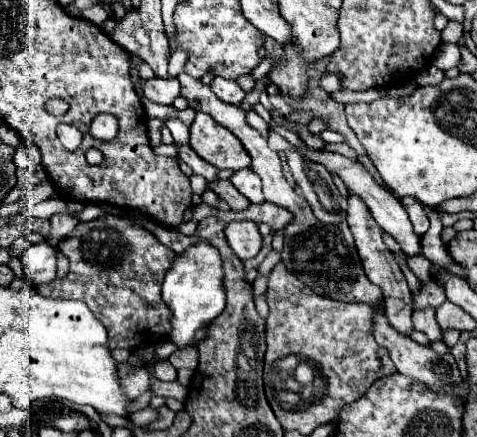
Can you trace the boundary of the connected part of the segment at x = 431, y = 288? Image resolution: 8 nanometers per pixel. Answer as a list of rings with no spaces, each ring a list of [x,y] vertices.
[[[431,280],[429,284],[423,284],[421,292],[419,294],[413,294],[413,306],[415,308],[439,308],[443,302],[445,302],[445,292],[443,292],[443,286],[435,280]]]

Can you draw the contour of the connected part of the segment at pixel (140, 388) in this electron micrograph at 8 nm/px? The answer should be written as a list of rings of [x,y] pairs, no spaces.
[[[129,362],[119,364],[119,380],[123,380],[123,388],[129,398],[137,398],[151,386],[151,376],[145,366],[133,366]]]

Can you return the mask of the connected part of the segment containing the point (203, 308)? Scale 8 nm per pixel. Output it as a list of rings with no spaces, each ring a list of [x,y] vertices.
[[[199,242],[187,250],[187,254],[177,256],[171,270],[163,280],[163,302],[171,310],[171,332],[167,338],[181,350],[191,348],[195,342],[197,330],[203,330],[211,320],[215,320],[225,308],[225,290],[223,290],[223,270],[221,258],[215,246]]]

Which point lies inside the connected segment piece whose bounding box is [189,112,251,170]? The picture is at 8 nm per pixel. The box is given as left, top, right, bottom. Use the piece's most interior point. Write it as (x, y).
(217, 145)

